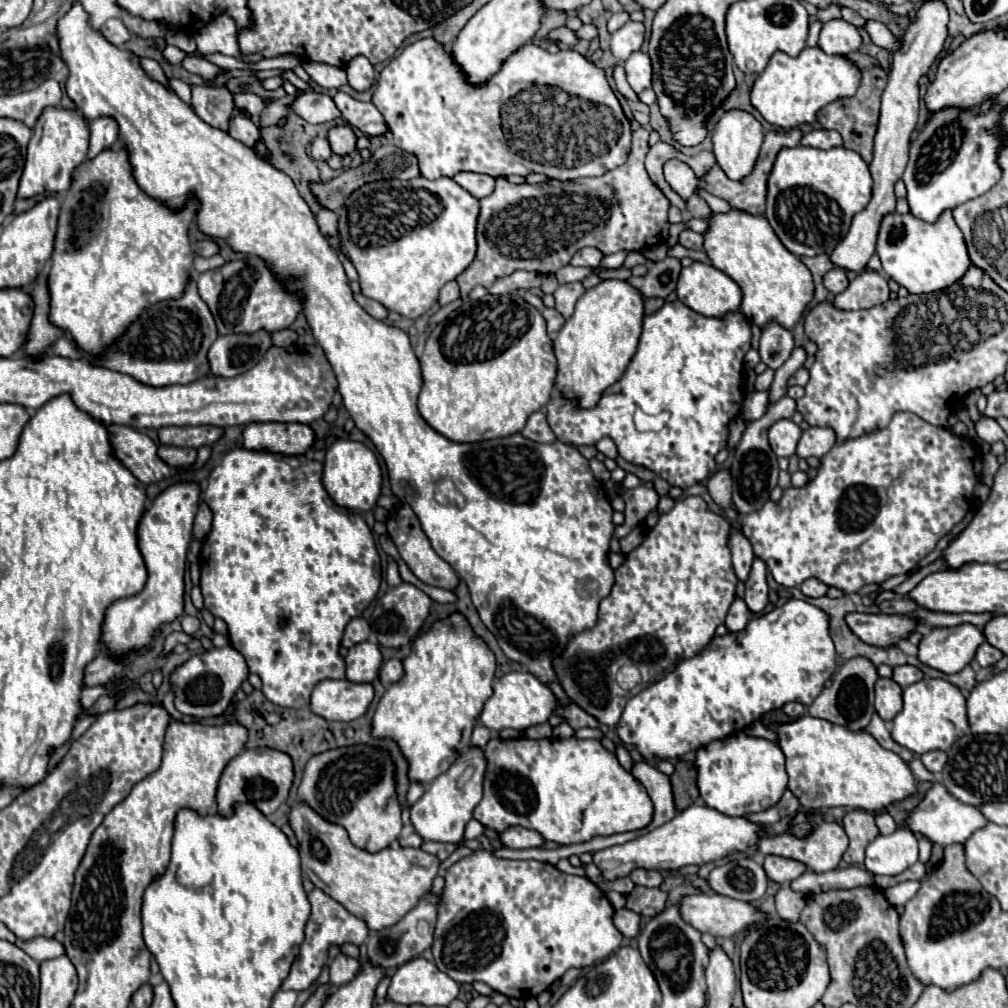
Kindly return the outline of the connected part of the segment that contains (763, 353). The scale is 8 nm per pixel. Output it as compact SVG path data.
M769 324L767 328L763 328L763 334L761 334L761 344L759 344L761 362L777 370L793 352L793 346L795 342L789 330L777 324Z

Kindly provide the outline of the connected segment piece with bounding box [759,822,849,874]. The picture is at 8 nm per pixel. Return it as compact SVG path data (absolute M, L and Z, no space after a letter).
M821 822L821 824L815 826L813 834L809 838L805 838L805 840L793 838L791 834L779 834L779 836L761 838L759 852L761 854L775 854L775 856L783 856L783 858L791 858L791 860L803 862L807 866L807 870L821 874L821 872L835 870L839 866L841 856L847 850L847 846L849 846L849 838L847 838L845 830L839 824L835 824L835 822Z

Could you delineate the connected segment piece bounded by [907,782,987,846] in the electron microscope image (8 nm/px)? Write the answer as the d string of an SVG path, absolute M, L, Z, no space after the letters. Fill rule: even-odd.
M935 782L933 788L925 794L923 802L915 808L915 812L909 818L909 830L925 834L931 842L937 842L941 846L949 846L955 842L965 842L973 832L985 828L987 818L981 814L979 808L975 806L965 806L963 802L957 802L941 782Z

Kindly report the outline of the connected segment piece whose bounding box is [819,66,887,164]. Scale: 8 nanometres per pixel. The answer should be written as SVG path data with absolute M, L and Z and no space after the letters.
M877 66L863 70L863 80L853 98L837 100L829 106L825 106L819 112L819 124L827 130L837 130L843 136L845 148L857 152L867 164L871 162L871 148L873 148L873 136L877 132L877 120L879 120L879 104L881 104L881 94L887 86L887 74Z

